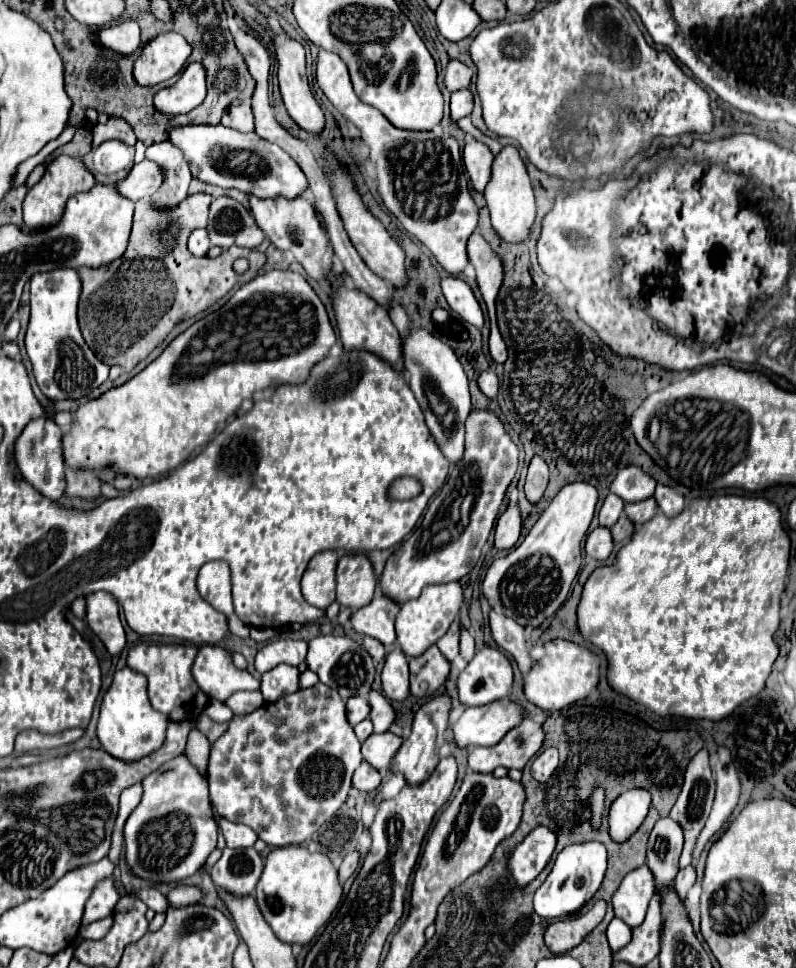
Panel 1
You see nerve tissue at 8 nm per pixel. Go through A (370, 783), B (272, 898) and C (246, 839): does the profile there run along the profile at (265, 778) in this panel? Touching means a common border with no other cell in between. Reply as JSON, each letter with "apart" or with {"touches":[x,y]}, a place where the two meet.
{"A":{"touches":[354,772]},"B":{"touches":[287,845]},"C":{"touches":[241,824]}}

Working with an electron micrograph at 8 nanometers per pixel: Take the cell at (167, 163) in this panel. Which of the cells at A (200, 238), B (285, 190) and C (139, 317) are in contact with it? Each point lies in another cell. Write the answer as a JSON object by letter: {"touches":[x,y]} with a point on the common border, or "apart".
{"A":"apart","B":{"touches":[183,156]},"C":{"touches":[167,210]}}

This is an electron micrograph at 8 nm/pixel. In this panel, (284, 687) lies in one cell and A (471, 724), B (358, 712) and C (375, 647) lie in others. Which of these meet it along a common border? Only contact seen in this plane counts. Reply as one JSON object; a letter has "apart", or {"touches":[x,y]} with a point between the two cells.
{"A":"apart","B":"apart","C":"apart"}

